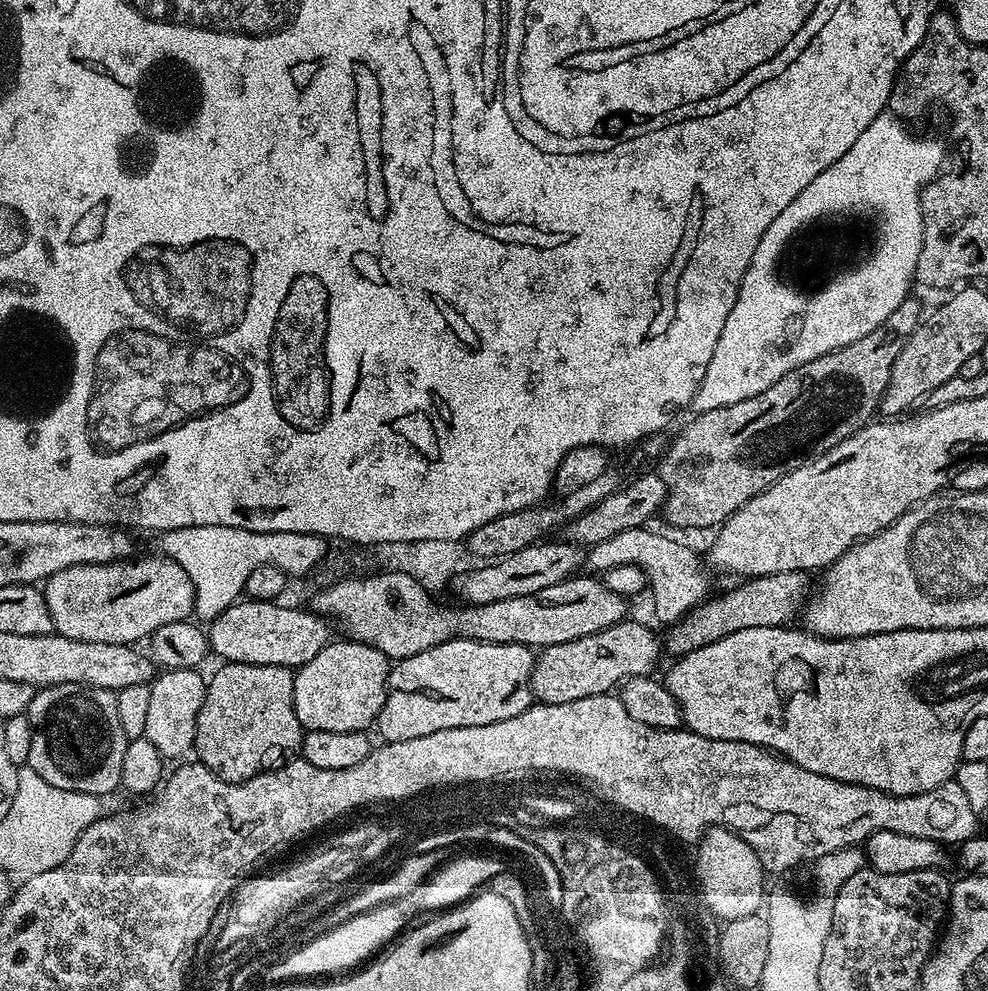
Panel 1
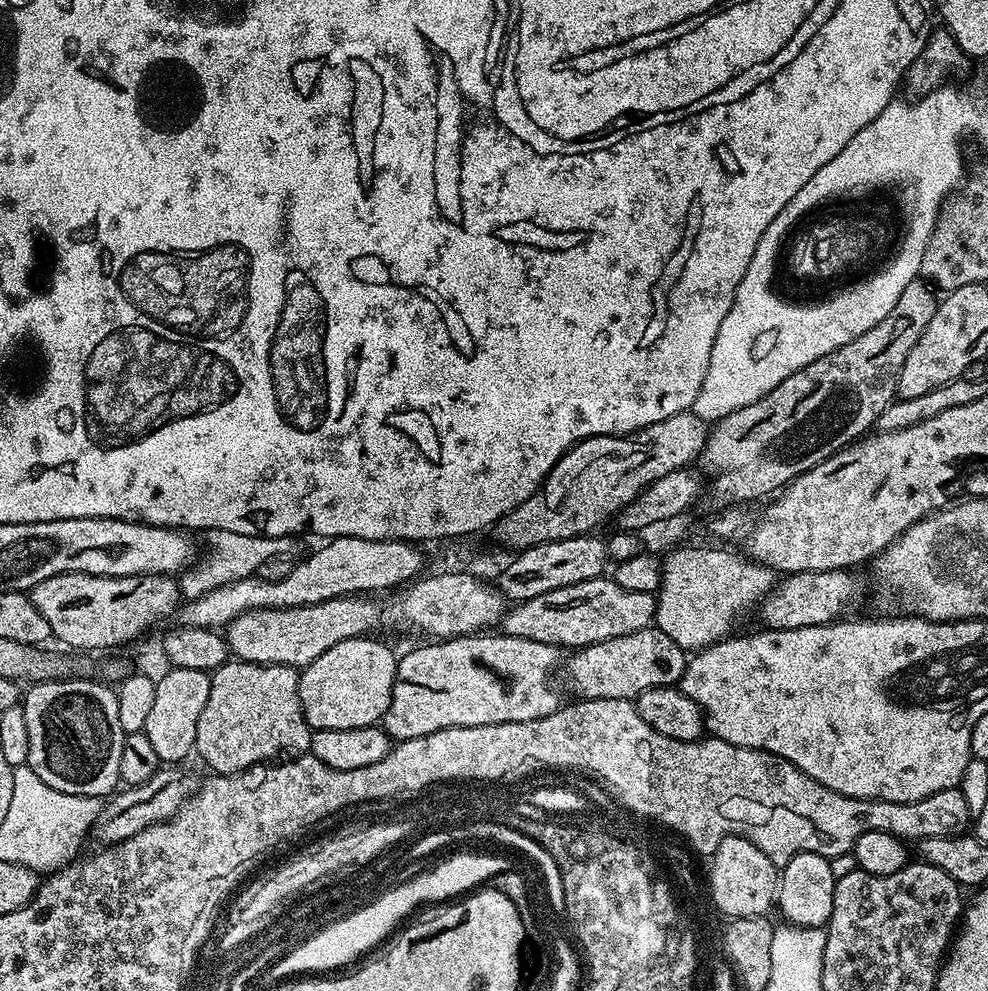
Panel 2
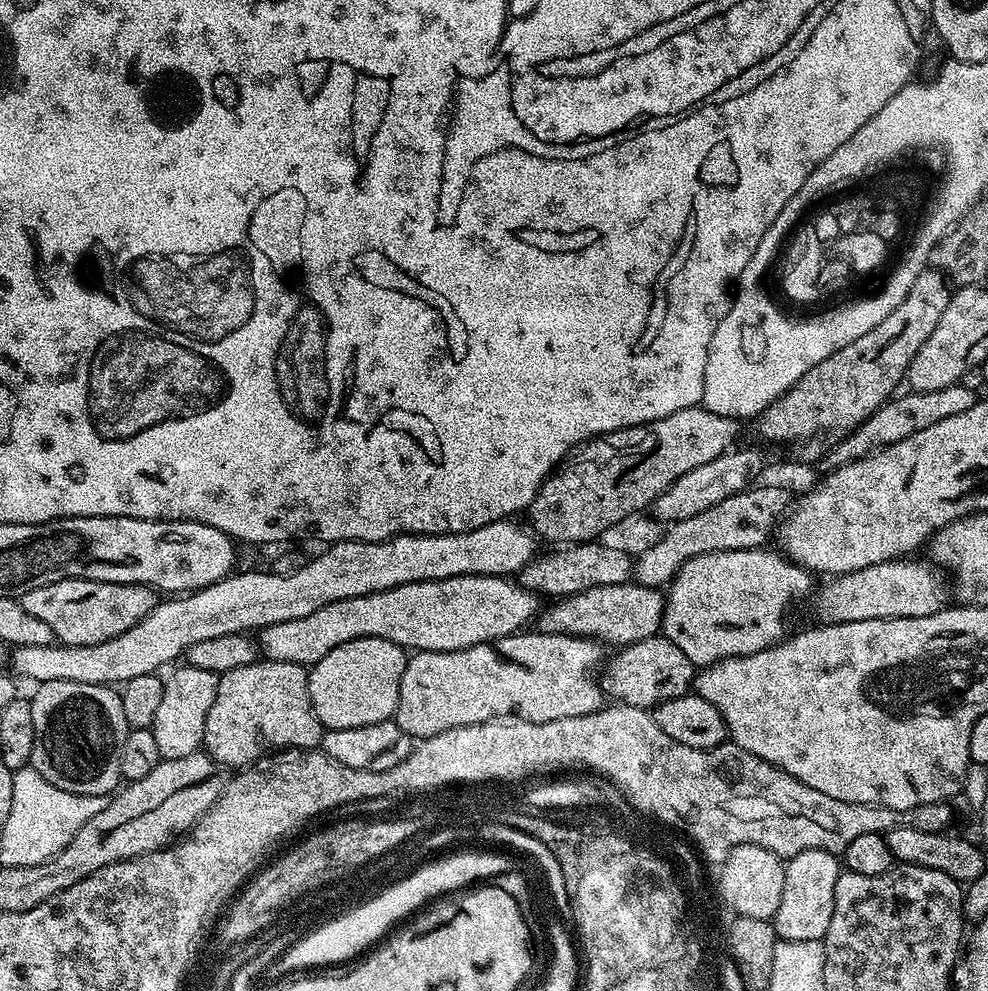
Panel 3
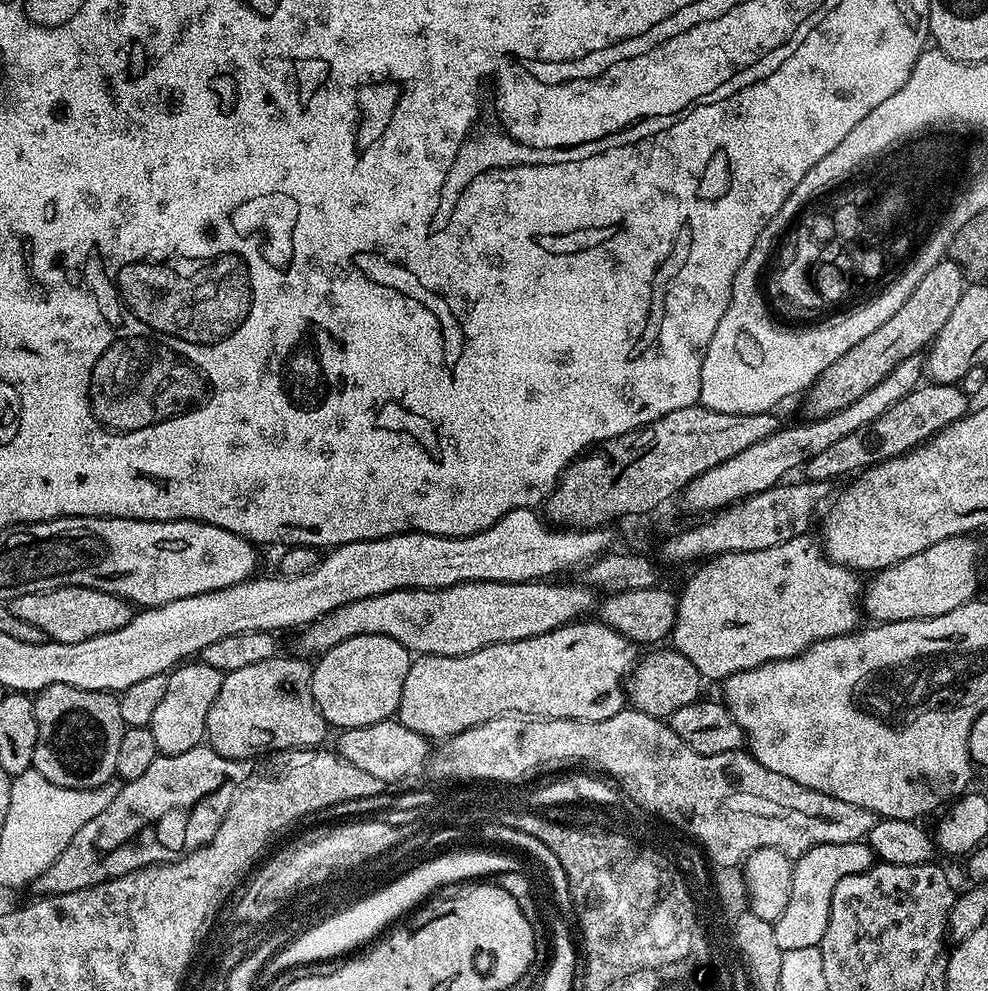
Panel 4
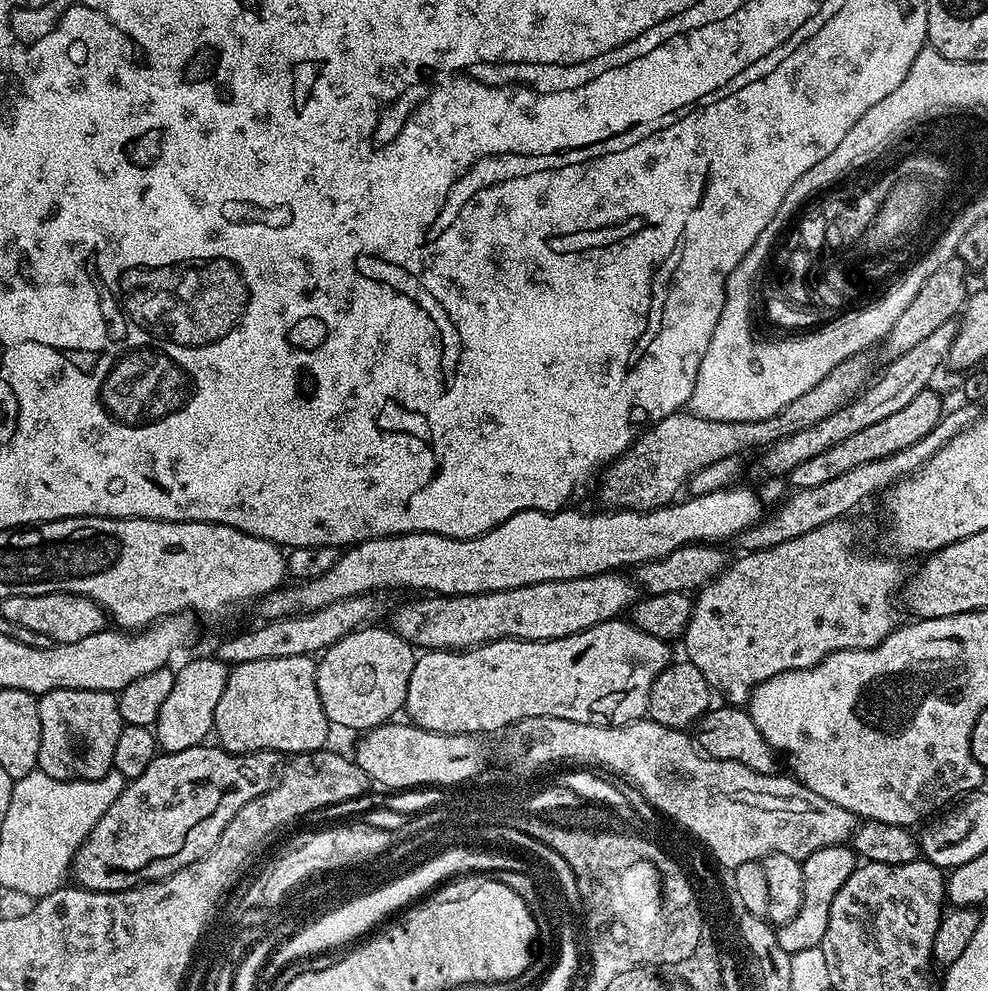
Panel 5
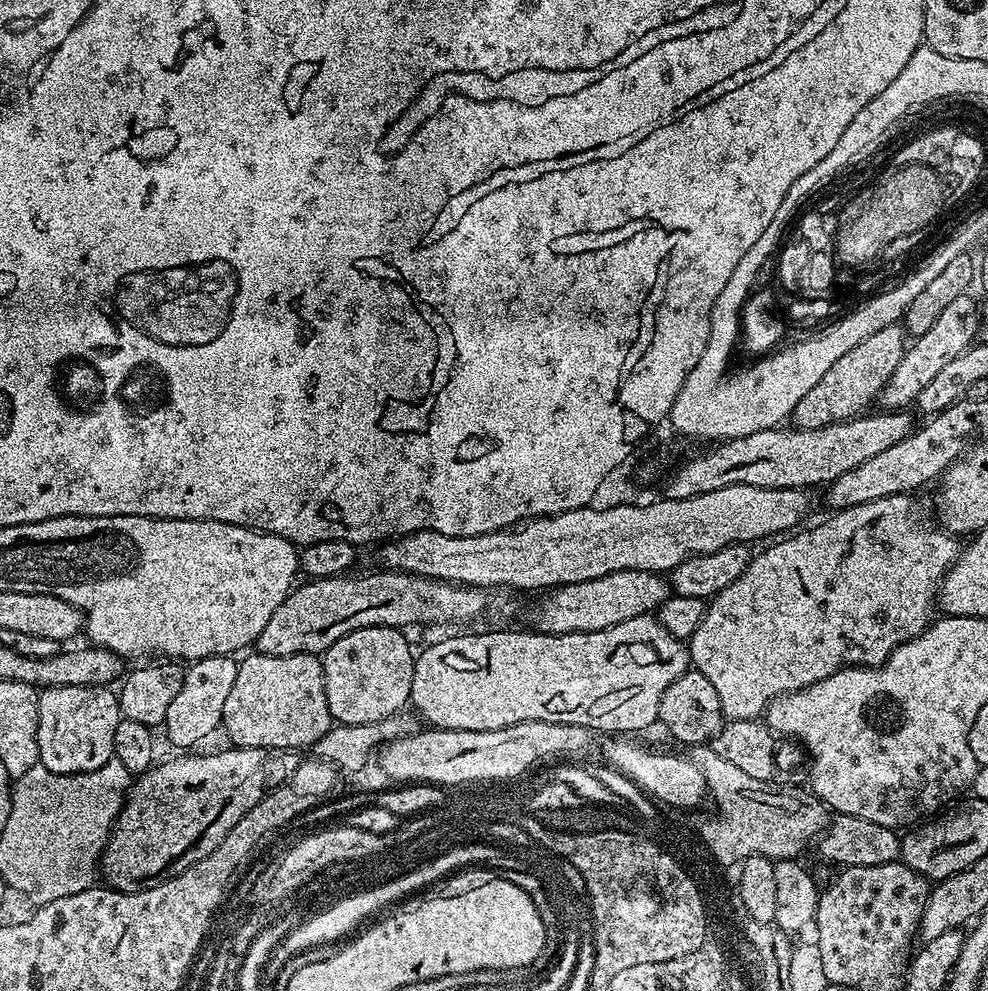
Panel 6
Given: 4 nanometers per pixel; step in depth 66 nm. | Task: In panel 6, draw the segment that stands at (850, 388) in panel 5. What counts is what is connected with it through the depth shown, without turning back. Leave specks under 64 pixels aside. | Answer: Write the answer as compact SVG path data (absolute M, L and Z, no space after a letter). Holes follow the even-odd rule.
M895 323L878 330L878 334L870 334L870 338L866 338L866 342L858 342L854 350L846 350L846 354L842 354L842 358L838 358L838 362L834 362L834 366L830 366L822 378L818 378L816 385L806 393L806 398L794 406L790 417L791 427L818 430L867 413L879 401L880 392L886 382L890 382L890 374L894 374L898 362L902 362L905 349L905 329Z

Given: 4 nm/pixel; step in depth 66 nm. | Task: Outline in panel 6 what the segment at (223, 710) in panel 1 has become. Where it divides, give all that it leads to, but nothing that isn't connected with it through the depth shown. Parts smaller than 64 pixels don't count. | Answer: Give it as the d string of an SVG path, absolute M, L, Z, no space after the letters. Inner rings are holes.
M310 652L289 656L248 655L236 665L234 686L226 697L222 732L237 748L311 749L334 727L326 702L321 657Z

